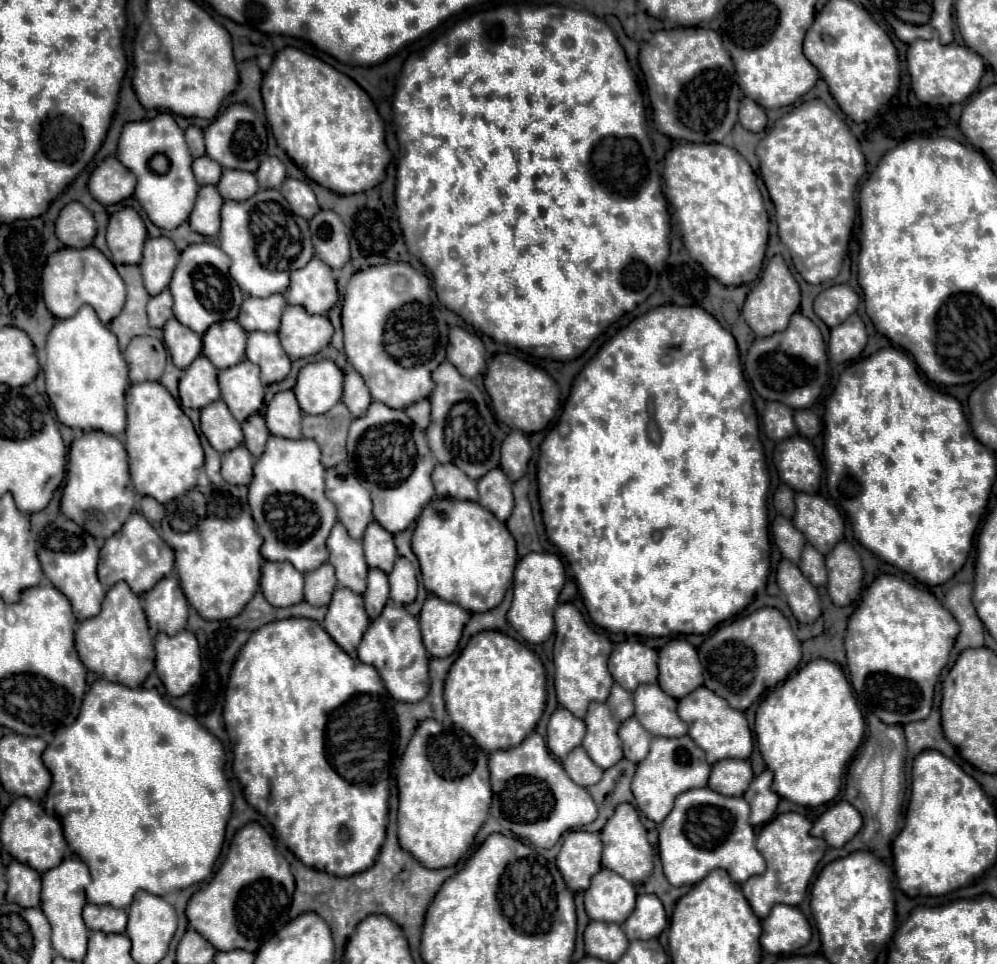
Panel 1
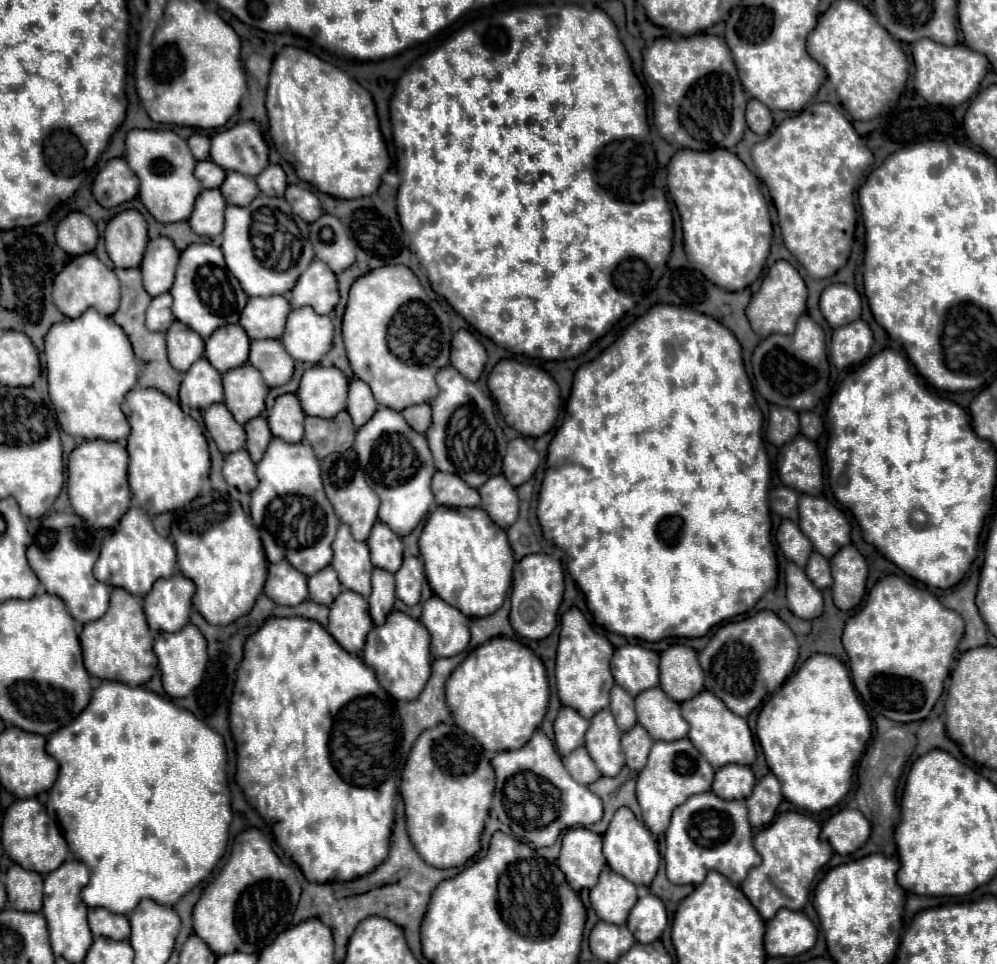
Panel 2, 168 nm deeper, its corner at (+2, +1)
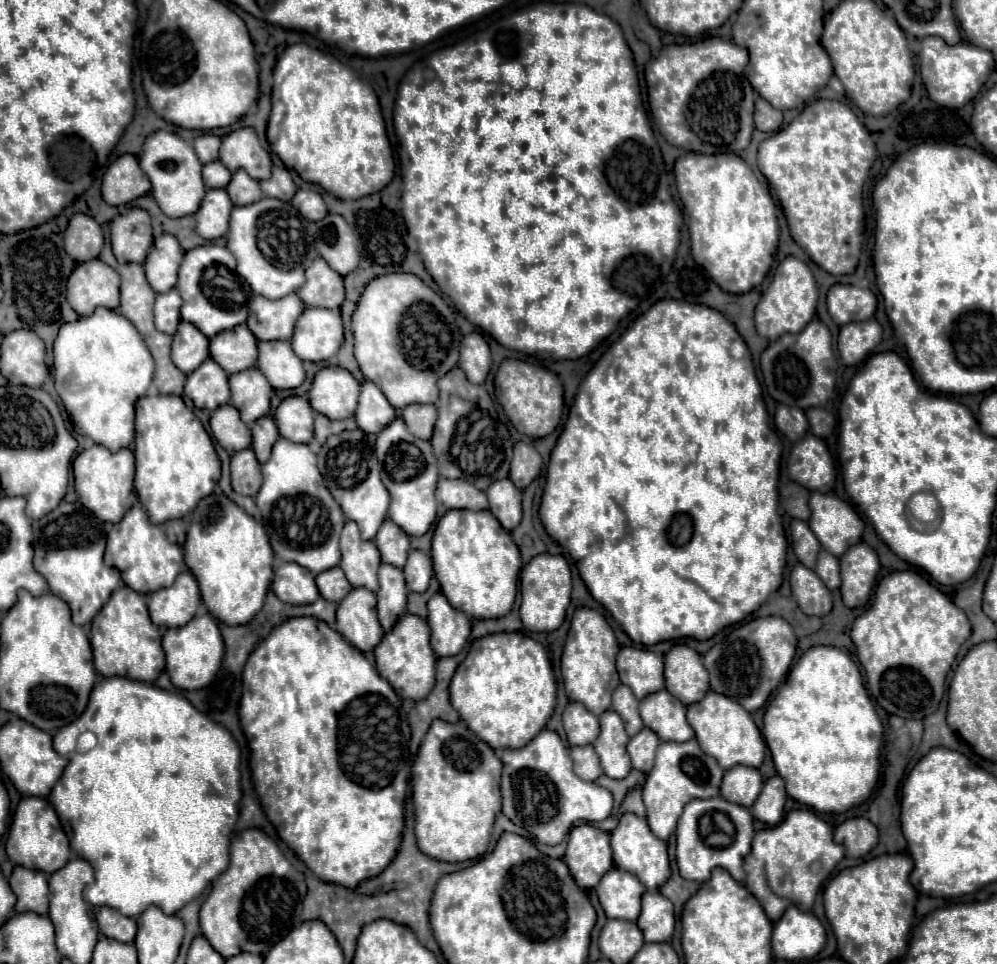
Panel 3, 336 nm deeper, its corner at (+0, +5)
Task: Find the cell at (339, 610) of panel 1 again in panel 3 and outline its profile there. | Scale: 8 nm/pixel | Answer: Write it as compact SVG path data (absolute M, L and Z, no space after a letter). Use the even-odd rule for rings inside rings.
M354 588L338 604L336 630L358 650L368 652L380 642L384 630L376 616L376 596L366 588Z

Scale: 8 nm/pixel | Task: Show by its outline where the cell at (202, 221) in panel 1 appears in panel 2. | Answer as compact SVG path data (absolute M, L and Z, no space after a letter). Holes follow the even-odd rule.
M204 190L198 196L198 202L194 206L194 214L188 220L190 228L198 236L208 236L208 238L222 234L224 208L226 208L226 200L222 198L220 190Z

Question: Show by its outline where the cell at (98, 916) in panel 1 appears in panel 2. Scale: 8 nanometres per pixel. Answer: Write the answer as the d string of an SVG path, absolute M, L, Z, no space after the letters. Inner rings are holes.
M88 908L88 924L94 936L104 936L110 940L130 938L130 920L120 914L112 914L106 908Z

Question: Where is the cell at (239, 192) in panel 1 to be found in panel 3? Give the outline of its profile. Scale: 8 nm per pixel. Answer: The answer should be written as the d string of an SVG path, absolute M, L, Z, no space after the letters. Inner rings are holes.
M236 170L232 174L232 182L226 186L230 200L236 206L246 206L262 198L262 190L254 178L250 178L244 170Z

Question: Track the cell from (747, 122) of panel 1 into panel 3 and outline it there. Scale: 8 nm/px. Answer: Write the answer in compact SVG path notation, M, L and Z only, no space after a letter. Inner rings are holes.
M758 98L756 110L754 110L754 124L762 132L776 132L782 124L782 112L774 108L768 100Z

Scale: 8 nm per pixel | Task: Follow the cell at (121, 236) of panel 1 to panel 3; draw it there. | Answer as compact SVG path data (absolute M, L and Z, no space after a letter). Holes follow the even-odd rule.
M132 208L128 214L120 214L110 222L110 242L114 256L118 262L138 262L142 264L148 256L148 250L152 246L152 226L150 226L150 214L142 208Z

